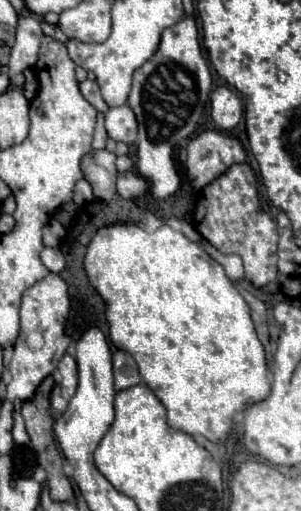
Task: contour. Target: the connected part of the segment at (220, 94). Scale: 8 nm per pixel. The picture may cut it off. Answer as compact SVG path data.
M217 87L211 93L211 117L219 129L233 129L243 117L243 105L235 91Z

